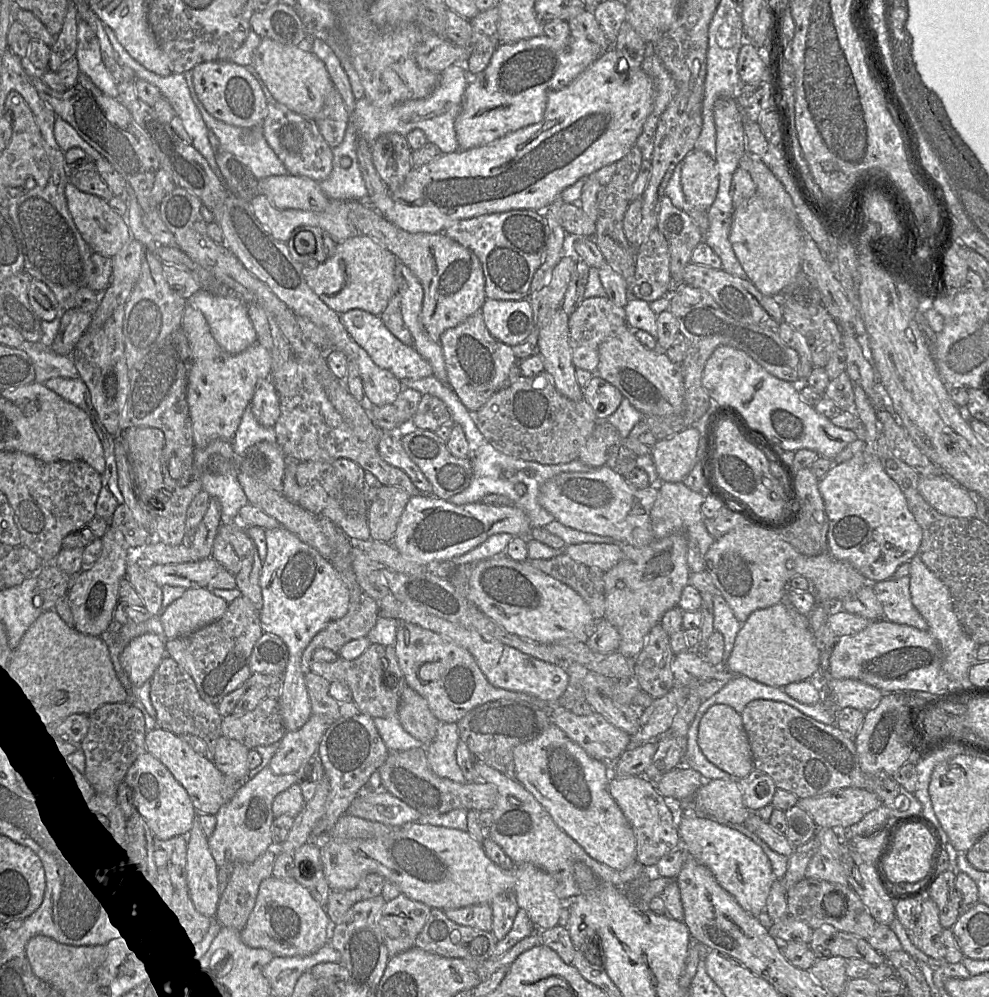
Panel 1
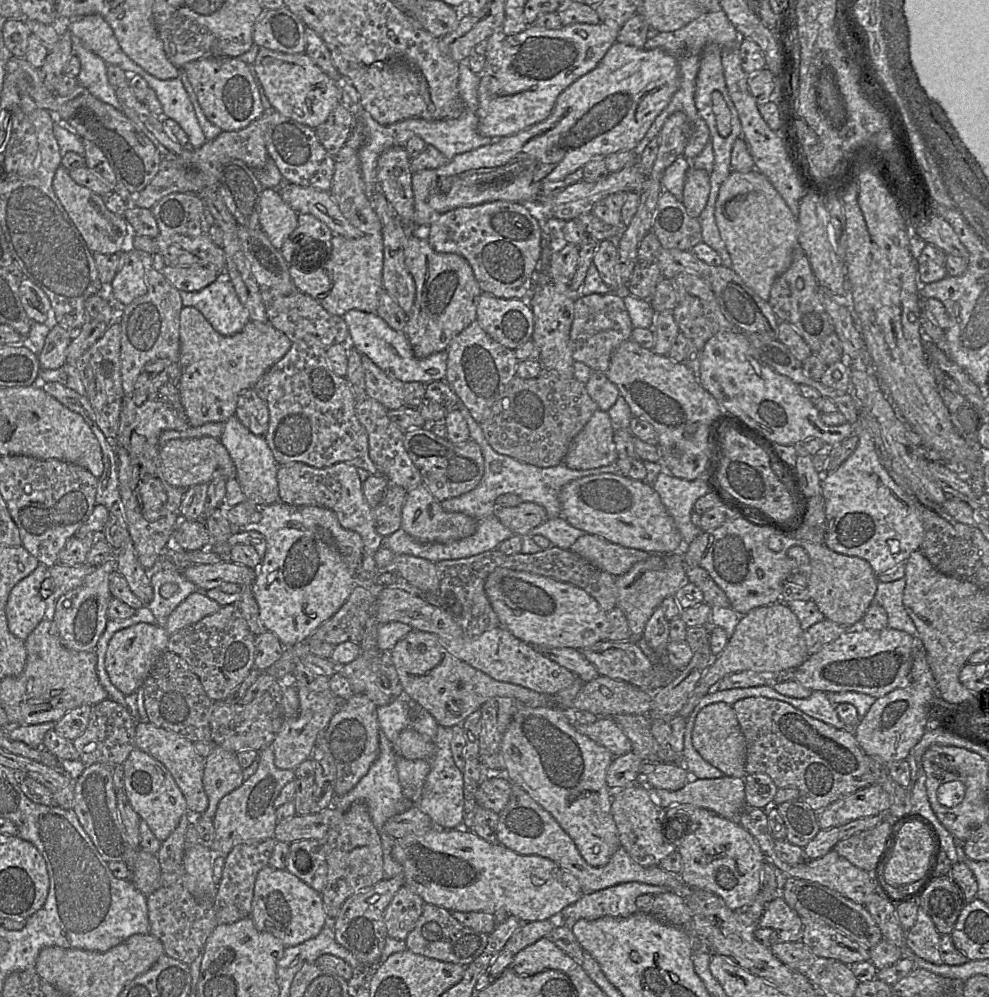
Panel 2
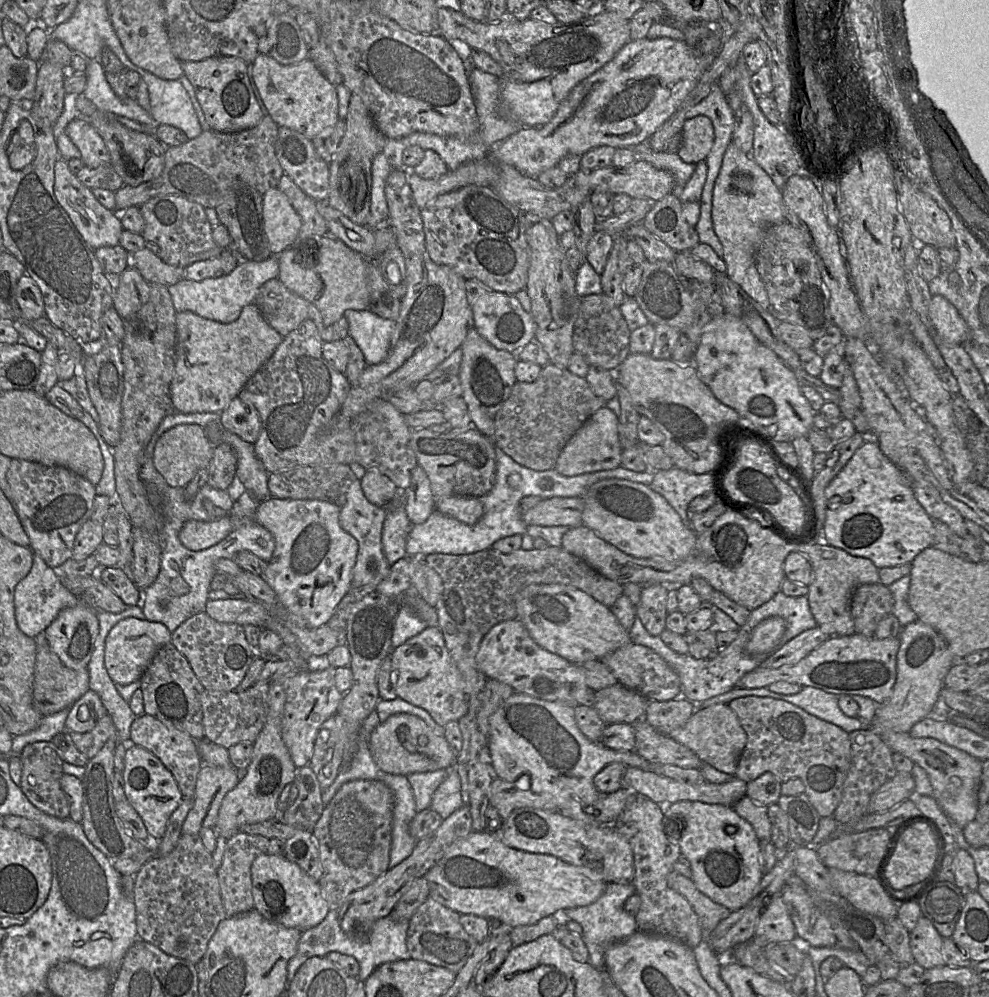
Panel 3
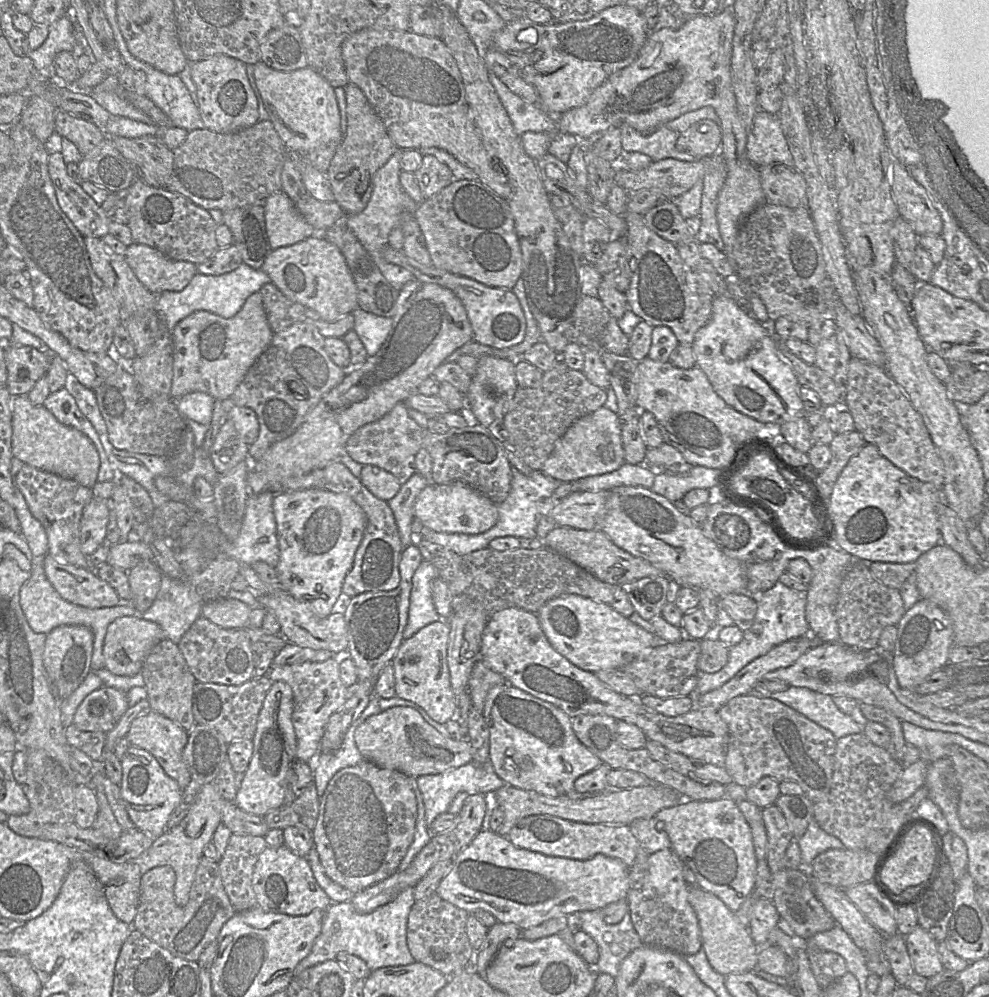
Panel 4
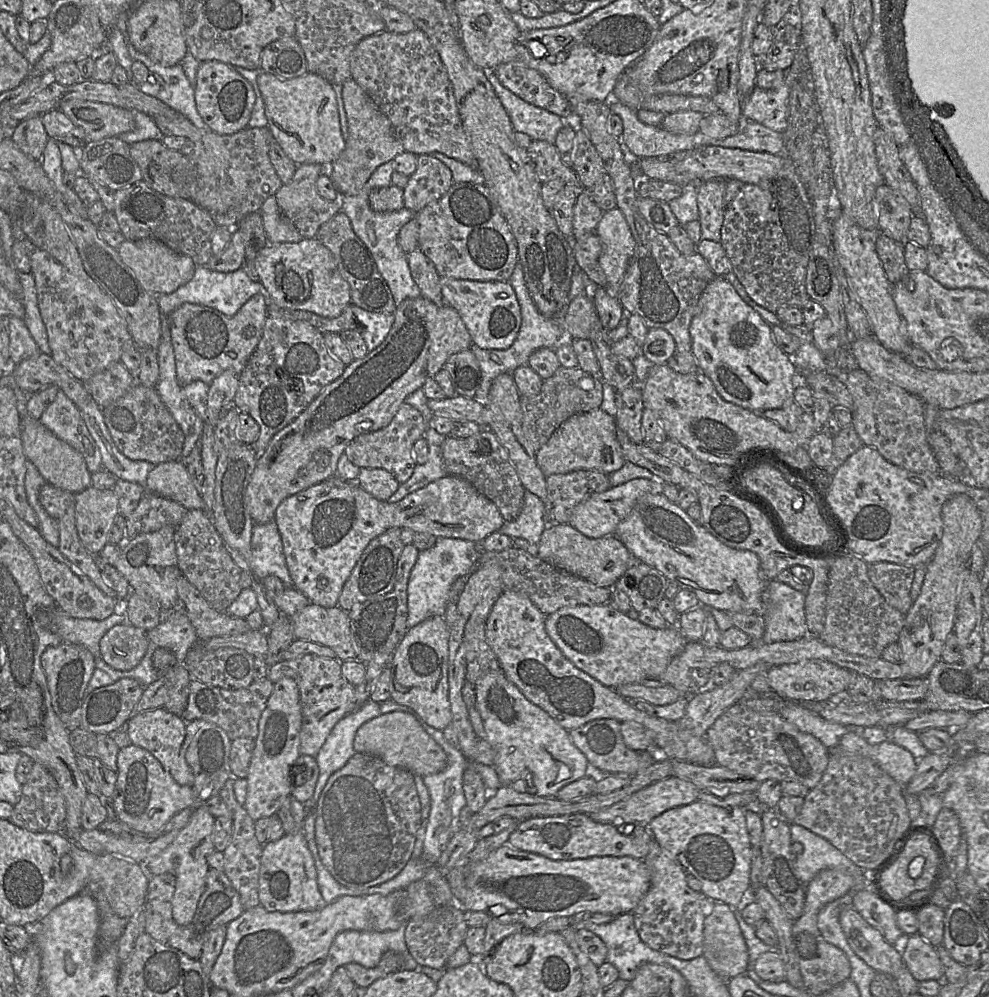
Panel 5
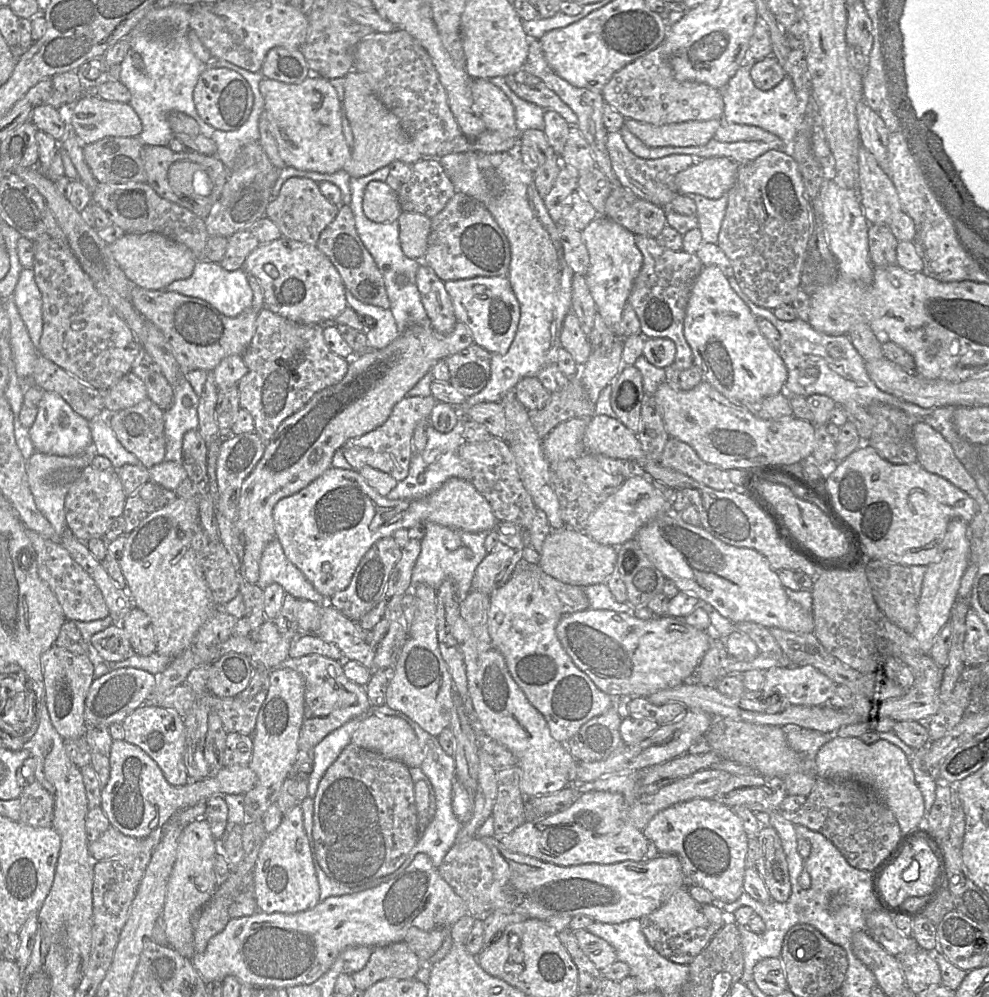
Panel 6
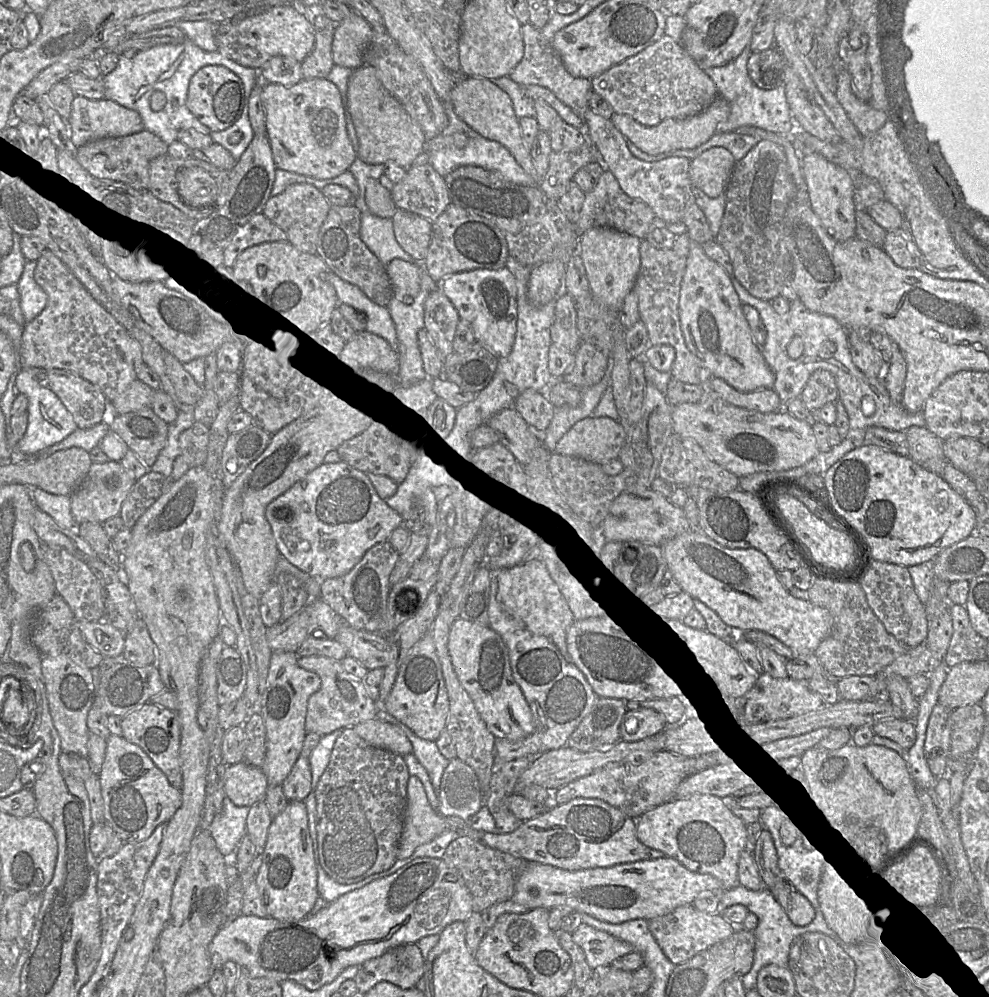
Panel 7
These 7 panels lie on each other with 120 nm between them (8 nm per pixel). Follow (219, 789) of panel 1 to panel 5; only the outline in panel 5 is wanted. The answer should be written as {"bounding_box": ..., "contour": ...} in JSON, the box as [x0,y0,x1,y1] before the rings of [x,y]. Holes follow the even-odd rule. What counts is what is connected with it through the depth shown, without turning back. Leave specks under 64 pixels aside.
{"bounding_box":[125,707,193,786],"contour":[[[164,707],[146,710],[131,716],[125,725],[131,744],[149,751],[164,770],[180,785],[192,786],[193,773],[182,756],[182,744],[186,736],[186,721]]]}

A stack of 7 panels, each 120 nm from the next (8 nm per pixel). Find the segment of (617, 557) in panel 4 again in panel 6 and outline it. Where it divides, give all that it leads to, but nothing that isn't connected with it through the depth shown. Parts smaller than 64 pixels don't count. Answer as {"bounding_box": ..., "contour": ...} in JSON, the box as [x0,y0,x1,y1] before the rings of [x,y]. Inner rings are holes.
{"bounding_box":[539,526,617,587],"contour":[[[568,526],[551,530],[544,540],[539,559],[539,566],[549,576],[565,584],[585,587],[588,585],[606,583],[615,571],[617,563],[617,548],[602,545],[585,532],[574,530]]]}

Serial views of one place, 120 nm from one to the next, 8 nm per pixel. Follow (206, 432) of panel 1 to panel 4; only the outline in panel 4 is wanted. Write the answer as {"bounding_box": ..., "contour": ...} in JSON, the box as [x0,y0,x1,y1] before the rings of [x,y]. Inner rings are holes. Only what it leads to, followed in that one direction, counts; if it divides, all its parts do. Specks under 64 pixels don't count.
{"bounding_box":[171,294,274,400],"contour":[[[251,294],[231,318],[199,310],[180,320],[172,331],[173,378],[171,398],[204,392],[215,400],[228,400],[249,368],[271,343],[274,332],[268,323],[262,296]]]}

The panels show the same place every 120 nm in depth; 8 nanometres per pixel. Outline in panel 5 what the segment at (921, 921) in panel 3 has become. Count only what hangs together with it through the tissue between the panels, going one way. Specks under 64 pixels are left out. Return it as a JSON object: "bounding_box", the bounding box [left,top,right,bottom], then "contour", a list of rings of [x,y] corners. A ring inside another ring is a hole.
{"bounding_box":[900,934,944,981],"contour":[[[920,934],[907,936],[901,943],[900,954],[905,967],[917,981],[944,981],[943,966],[936,948]]]}

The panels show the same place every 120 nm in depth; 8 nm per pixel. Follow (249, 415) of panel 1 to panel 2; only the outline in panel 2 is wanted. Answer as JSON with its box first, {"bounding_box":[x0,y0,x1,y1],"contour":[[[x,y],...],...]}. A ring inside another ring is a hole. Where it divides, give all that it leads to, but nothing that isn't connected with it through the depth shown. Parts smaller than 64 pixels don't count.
{"bounding_box":[221,416,280,507],"contour":[[[236,416],[227,420],[224,426],[221,443],[228,451],[236,468],[236,479],[240,483],[247,501],[258,507],[264,507],[280,500],[277,482],[279,465],[263,436],[254,435]]]}

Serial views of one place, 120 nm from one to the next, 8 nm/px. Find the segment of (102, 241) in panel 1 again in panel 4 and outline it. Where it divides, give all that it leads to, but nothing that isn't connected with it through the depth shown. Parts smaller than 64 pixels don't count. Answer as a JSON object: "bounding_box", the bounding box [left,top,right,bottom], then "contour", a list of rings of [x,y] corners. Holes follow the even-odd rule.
{"bounding_box":[48,148,111,238],"contour":[[[54,148],[48,157],[48,173],[51,178],[57,203],[83,237],[101,238],[109,233],[111,218],[100,205],[67,174],[61,152]]]}

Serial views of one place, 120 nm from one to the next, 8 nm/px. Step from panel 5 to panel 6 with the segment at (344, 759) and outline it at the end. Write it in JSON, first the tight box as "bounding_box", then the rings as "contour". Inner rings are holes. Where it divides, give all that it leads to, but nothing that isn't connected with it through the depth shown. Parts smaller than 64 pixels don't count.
{"bounding_box":[308,710,371,798],"contour":[[[370,710],[346,722],[328,734],[314,747],[313,770],[308,776],[308,797],[314,798],[318,784],[326,770],[336,761],[343,749],[351,743],[351,736],[360,722],[371,715]]]}

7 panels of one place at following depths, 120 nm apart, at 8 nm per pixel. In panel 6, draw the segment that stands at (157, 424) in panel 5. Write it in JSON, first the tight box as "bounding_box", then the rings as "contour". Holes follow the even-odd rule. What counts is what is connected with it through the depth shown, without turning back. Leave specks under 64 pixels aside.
{"bounding_box":[105,398,166,468],"contour":[[[150,398],[116,412],[106,412],[105,418],[123,447],[139,459],[146,468],[164,461],[166,443],[164,434],[164,411]]]}

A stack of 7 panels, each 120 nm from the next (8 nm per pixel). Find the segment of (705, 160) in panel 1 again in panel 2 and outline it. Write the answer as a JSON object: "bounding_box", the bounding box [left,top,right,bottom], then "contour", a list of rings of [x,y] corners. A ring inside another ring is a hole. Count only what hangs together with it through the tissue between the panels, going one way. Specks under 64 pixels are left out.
{"bounding_box":[682,166,710,218],"contour":[[[692,166],[687,170],[682,194],[683,205],[692,218],[698,218],[710,192],[710,174]]]}

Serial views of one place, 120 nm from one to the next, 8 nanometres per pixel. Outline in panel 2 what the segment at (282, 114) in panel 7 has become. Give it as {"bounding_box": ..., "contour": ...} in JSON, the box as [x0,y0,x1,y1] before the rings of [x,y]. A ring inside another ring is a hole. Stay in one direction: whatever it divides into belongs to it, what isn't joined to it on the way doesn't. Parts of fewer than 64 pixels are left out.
{"bounding_box":[253,48,340,129],"contour":[[[259,48],[253,63],[272,108],[285,117],[316,129],[340,103],[340,85],[305,53],[286,54]]]}

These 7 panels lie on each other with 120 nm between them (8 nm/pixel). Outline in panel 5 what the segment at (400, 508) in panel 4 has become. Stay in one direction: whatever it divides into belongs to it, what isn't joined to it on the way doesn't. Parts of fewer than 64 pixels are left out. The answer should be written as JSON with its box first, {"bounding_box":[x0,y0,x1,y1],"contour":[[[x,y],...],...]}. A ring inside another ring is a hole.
{"bounding_box":[387,427,447,502],"contour":[[[428,427],[423,436],[428,442],[427,462],[416,464],[412,476],[399,485],[397,491],[387,502],[400,501],[406,495],[447,475],[442,455],[442,445],[447,435],[439,434],[433,427]]]}

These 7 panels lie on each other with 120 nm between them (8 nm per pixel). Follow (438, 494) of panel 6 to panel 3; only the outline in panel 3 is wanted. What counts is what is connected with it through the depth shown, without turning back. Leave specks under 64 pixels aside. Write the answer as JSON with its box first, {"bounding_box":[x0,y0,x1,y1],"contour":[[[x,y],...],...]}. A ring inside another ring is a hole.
{"bounding_box":[254,495,484,628],"contour":[[[458,495],[436,498],[435,510],[467,525],[477,523],[484,513],[478,497]],[[270,497],[260,502],[254,516],[275,541],[274,552],[261,576],[275,591],[285,611],[310,628],[327,624],[352,588],[358,542],[341,528],[339,513],[339,507],[327,501]]]}

